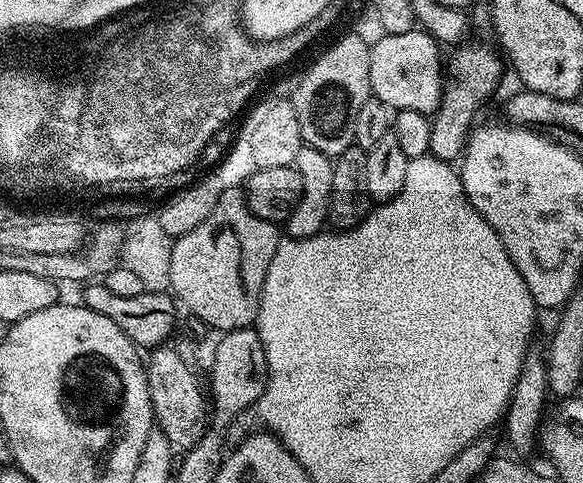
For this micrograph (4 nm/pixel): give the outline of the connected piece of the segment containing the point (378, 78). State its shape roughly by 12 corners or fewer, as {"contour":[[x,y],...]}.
{"contour":[[418,27],[370,47],[373,96],[433,114],[439,42]]}

